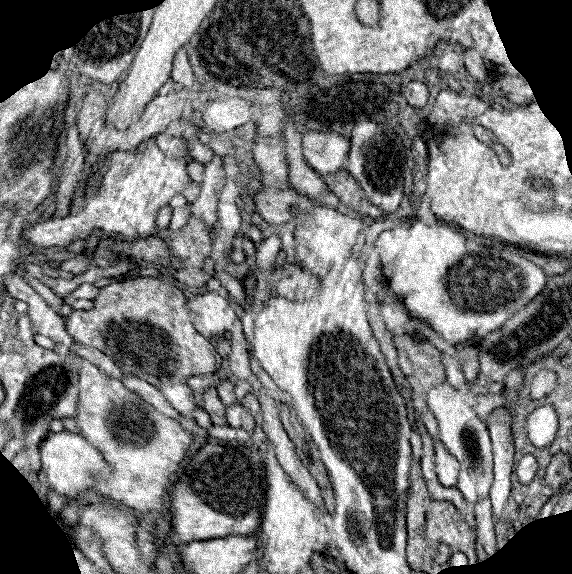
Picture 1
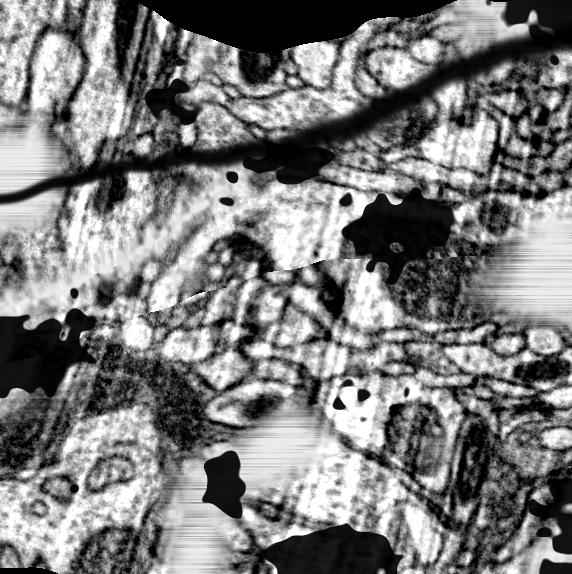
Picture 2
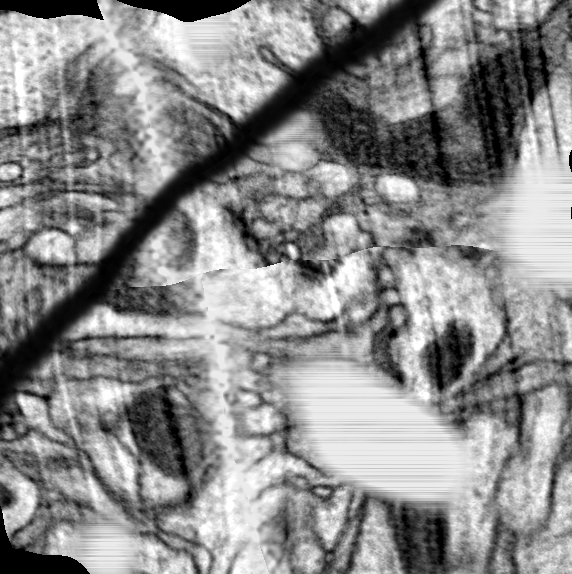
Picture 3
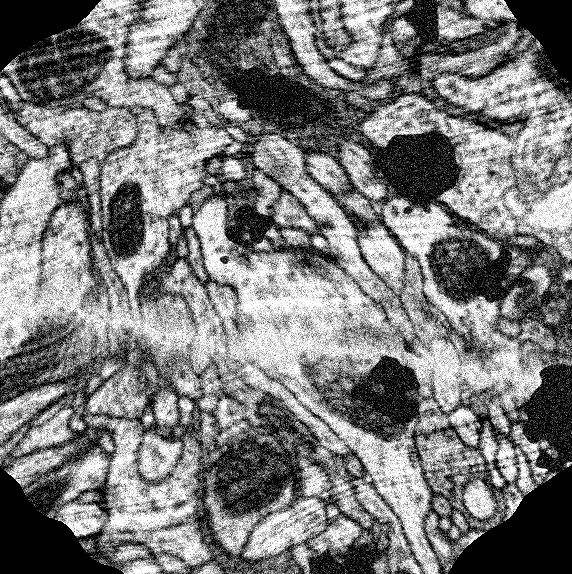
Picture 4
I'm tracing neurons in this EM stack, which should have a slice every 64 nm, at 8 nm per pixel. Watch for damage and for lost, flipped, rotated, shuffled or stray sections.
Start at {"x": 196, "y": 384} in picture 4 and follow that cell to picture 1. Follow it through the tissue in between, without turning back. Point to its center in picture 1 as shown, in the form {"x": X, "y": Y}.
{"x": 225, "y": 390}

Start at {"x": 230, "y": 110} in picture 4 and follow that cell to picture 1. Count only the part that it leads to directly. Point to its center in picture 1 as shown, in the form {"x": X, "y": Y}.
{"x": 227, "y": 116}

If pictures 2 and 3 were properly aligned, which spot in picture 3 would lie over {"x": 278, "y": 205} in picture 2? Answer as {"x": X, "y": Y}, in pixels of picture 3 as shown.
{"x": 277, "y": 301}

